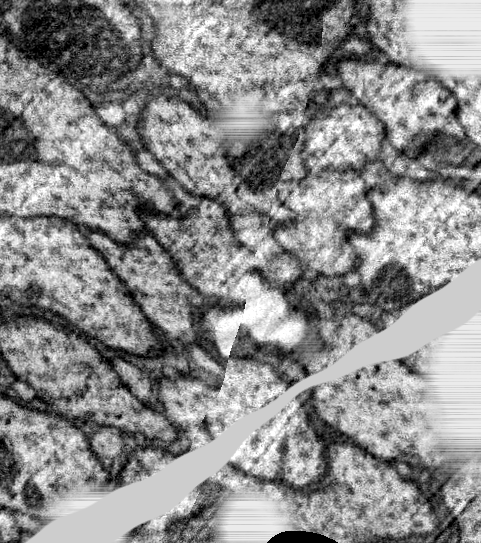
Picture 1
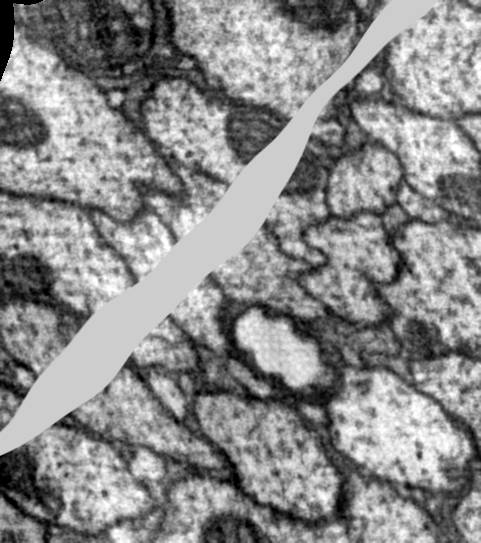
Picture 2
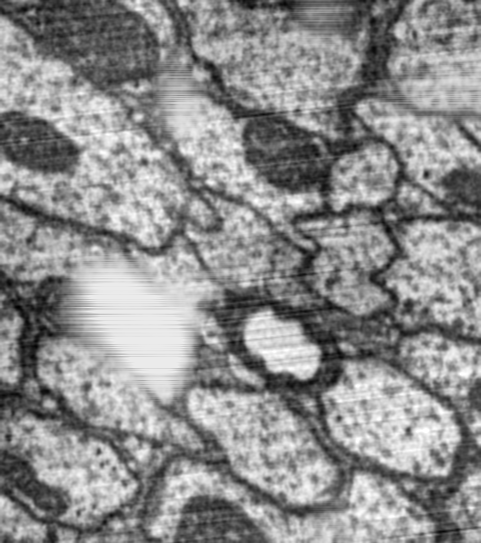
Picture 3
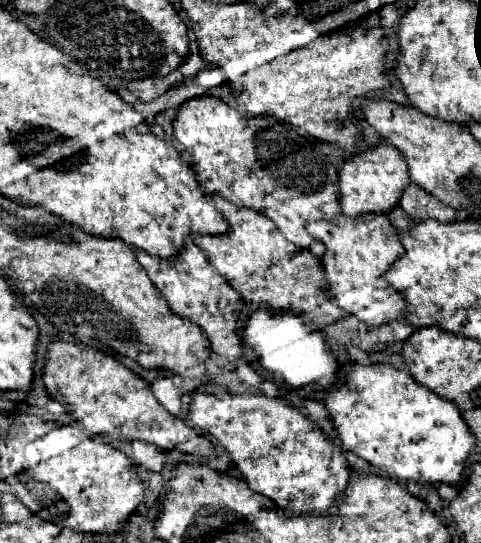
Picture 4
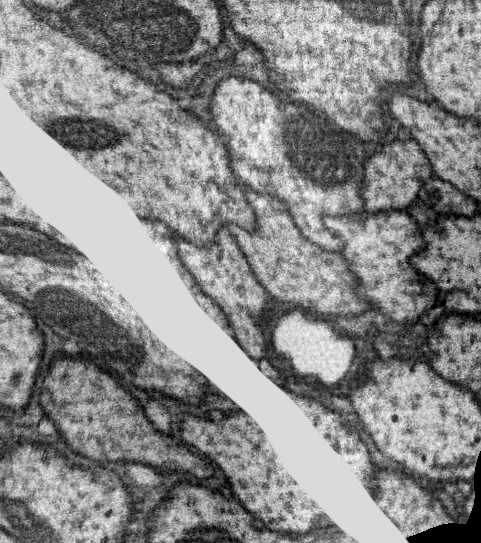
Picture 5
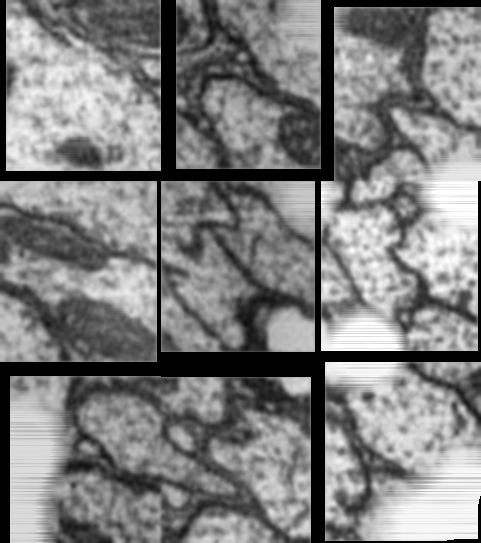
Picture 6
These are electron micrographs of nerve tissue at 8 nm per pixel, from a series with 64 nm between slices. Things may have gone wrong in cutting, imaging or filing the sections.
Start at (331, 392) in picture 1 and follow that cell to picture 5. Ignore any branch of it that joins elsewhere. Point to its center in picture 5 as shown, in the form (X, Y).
(436, 431)

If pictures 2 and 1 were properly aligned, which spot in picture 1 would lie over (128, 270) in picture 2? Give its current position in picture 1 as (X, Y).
(138, 299)

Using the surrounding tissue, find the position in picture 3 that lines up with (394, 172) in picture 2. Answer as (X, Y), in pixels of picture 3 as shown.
(386, 164)

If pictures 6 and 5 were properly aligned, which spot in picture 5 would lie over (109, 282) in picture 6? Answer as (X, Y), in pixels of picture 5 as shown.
(89, 282)

